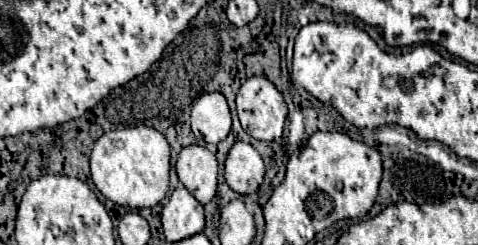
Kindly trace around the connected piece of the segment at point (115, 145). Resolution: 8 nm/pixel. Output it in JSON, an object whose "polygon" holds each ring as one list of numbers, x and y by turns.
{"polygon":[[136,126,102,134,90,156,92,180,112,202,126,208,152,208,164,200,170,188,170,144,156,128]]}

